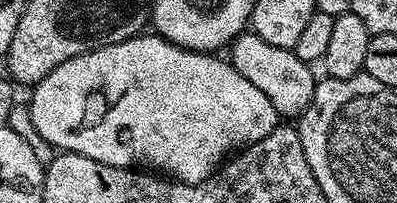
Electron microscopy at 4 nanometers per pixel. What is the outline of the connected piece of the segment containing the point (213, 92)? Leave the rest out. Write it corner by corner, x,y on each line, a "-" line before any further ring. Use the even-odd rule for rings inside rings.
140,33
120,43
105,45
96,51
78,55
57,65
53,73
49,73
40,83
34,84
32,91
35,92
32,93
31,99
29,98
33,129
46,143
50,143
52,148
63,153
72,151
81,157
93,157
93,161
101,161
105,165
114,167
154,169
181,183
200,183
219,170
224,160
232,153
248,147
251,143
261,141
261,137
269,137
269,133
273,133
273,129
281,123
277,109
273,109
273,101
269,101
269,97
265,97
265,93
257,89
257,85
245,81
245,77
241,77
241,73
237,73
237,69
232,67
226,58
218,59
219,57
215,53
187,51
184,47
173,45
167,39
162,39
154,33

